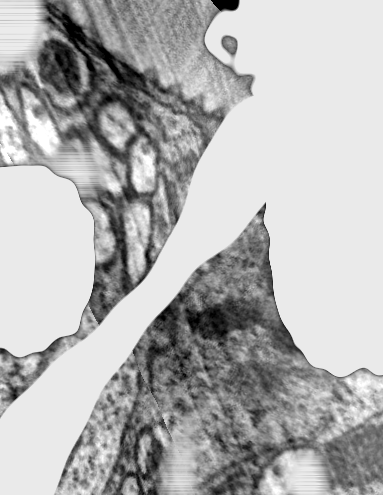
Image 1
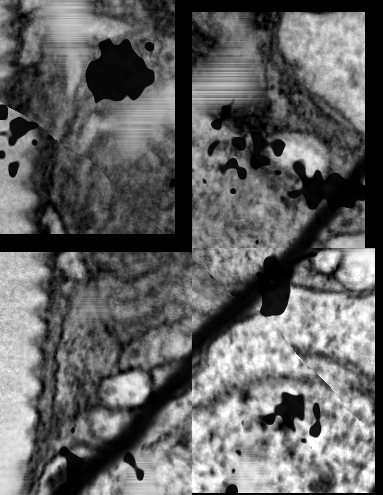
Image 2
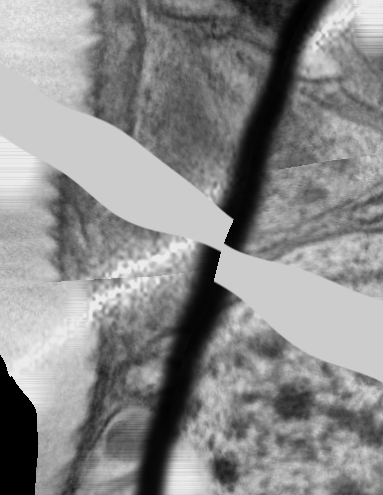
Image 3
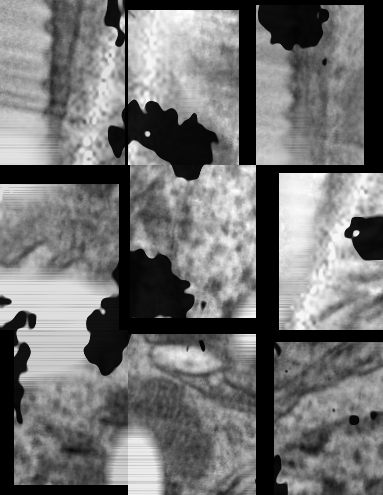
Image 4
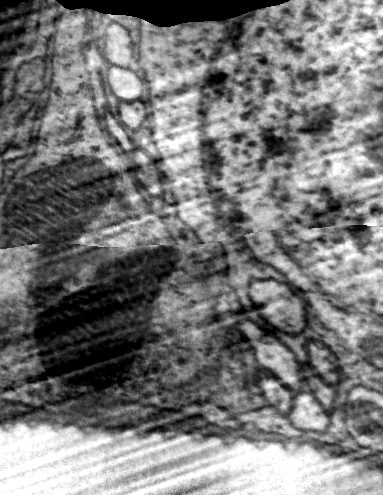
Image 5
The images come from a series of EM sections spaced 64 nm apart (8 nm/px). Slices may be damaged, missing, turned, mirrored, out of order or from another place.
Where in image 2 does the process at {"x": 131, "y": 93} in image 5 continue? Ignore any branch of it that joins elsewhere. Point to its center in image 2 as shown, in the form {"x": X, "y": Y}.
{"x": 364, "y": 269}

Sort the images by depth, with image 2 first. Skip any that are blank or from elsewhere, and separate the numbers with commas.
2, 1, 3, 4, 5

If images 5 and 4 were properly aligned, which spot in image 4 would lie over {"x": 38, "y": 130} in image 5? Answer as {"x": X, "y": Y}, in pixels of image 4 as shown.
{"x": 238, "y": 409}

